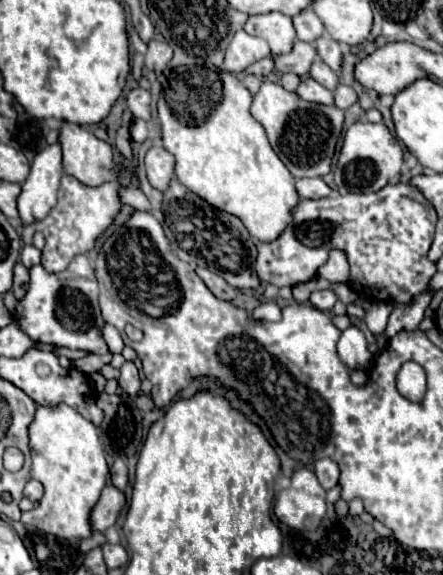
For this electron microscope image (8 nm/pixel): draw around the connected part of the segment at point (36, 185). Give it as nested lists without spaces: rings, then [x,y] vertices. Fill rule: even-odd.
[[[55,142],[35,156],[31,172],[23,182],[23,190],[17,200],[23,224],[31,224],[35,220],[45,218],[47,212],[55,206],[61,176],[63,156],[59,142]]]

